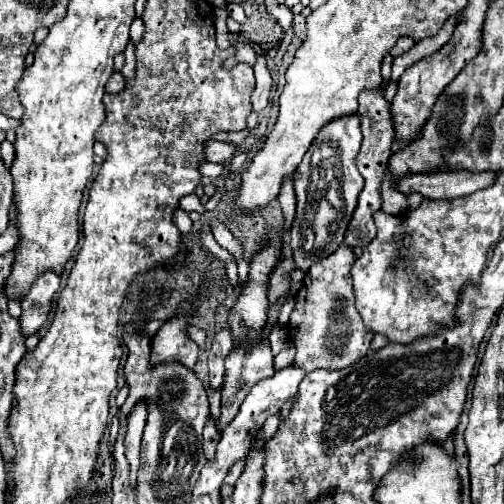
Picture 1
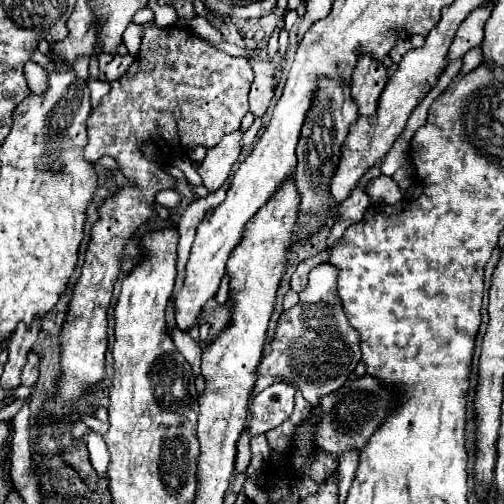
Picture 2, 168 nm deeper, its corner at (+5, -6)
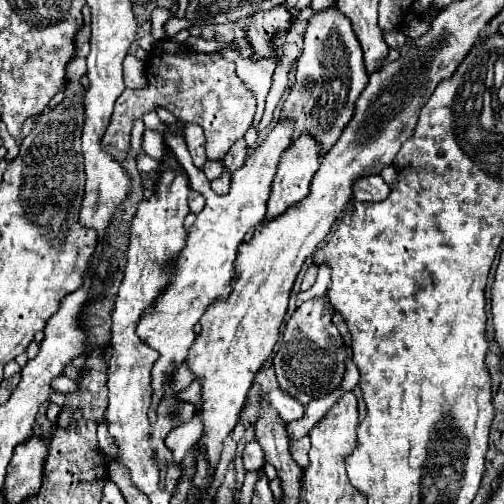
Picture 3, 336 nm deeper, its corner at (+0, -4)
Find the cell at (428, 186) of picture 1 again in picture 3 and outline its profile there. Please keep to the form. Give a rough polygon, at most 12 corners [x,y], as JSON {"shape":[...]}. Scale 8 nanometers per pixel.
{"shape":[[380,176],[358,178],[354,200],[380,202],[390,194]]}

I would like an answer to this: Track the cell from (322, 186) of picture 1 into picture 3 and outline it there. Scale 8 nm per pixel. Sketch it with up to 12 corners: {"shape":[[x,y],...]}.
{"shape":[[336,6],[316,12],[280,120],[326,154],[366,88]]}

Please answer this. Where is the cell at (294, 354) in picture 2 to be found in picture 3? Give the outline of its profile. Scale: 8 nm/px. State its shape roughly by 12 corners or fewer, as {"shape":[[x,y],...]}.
{"shape":[[326,298],[286,322],[274,368],[308,404],[344,378],[344,340]]}

